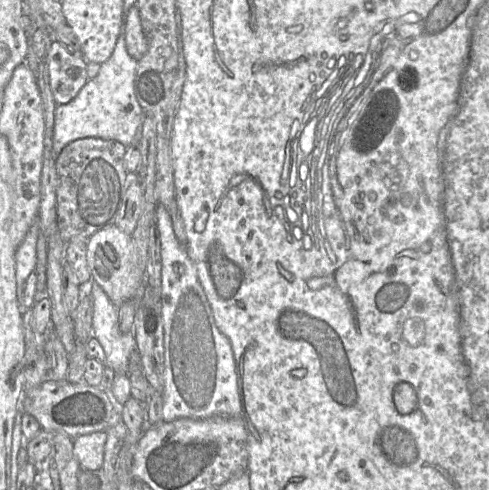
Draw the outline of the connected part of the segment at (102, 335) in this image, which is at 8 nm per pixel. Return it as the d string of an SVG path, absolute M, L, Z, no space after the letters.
M89 283L87 285L80 285L80 286L85 286L85 291L87 293L90 293L91 295L91 298L92 298L92 307L93 307L93 320L92 320L92 333L93 333L93 337L95 337L99 343L101 344L103 350L104 350L104 353L105 353L105 362L104 364L105 365L109 365L111 368L114 369L114 371L116 372L116 374L128 374L128 362L129 362L129 358L130 358L130 355L131 353L137 349L137 343L136 343L136 339L133 335L132 332L128 332L128 333L122 333L119 329L119 316L118 316L118 305L115 305L110 299L109 297L107 296L107 294L104 292L104 290L96 283Z

